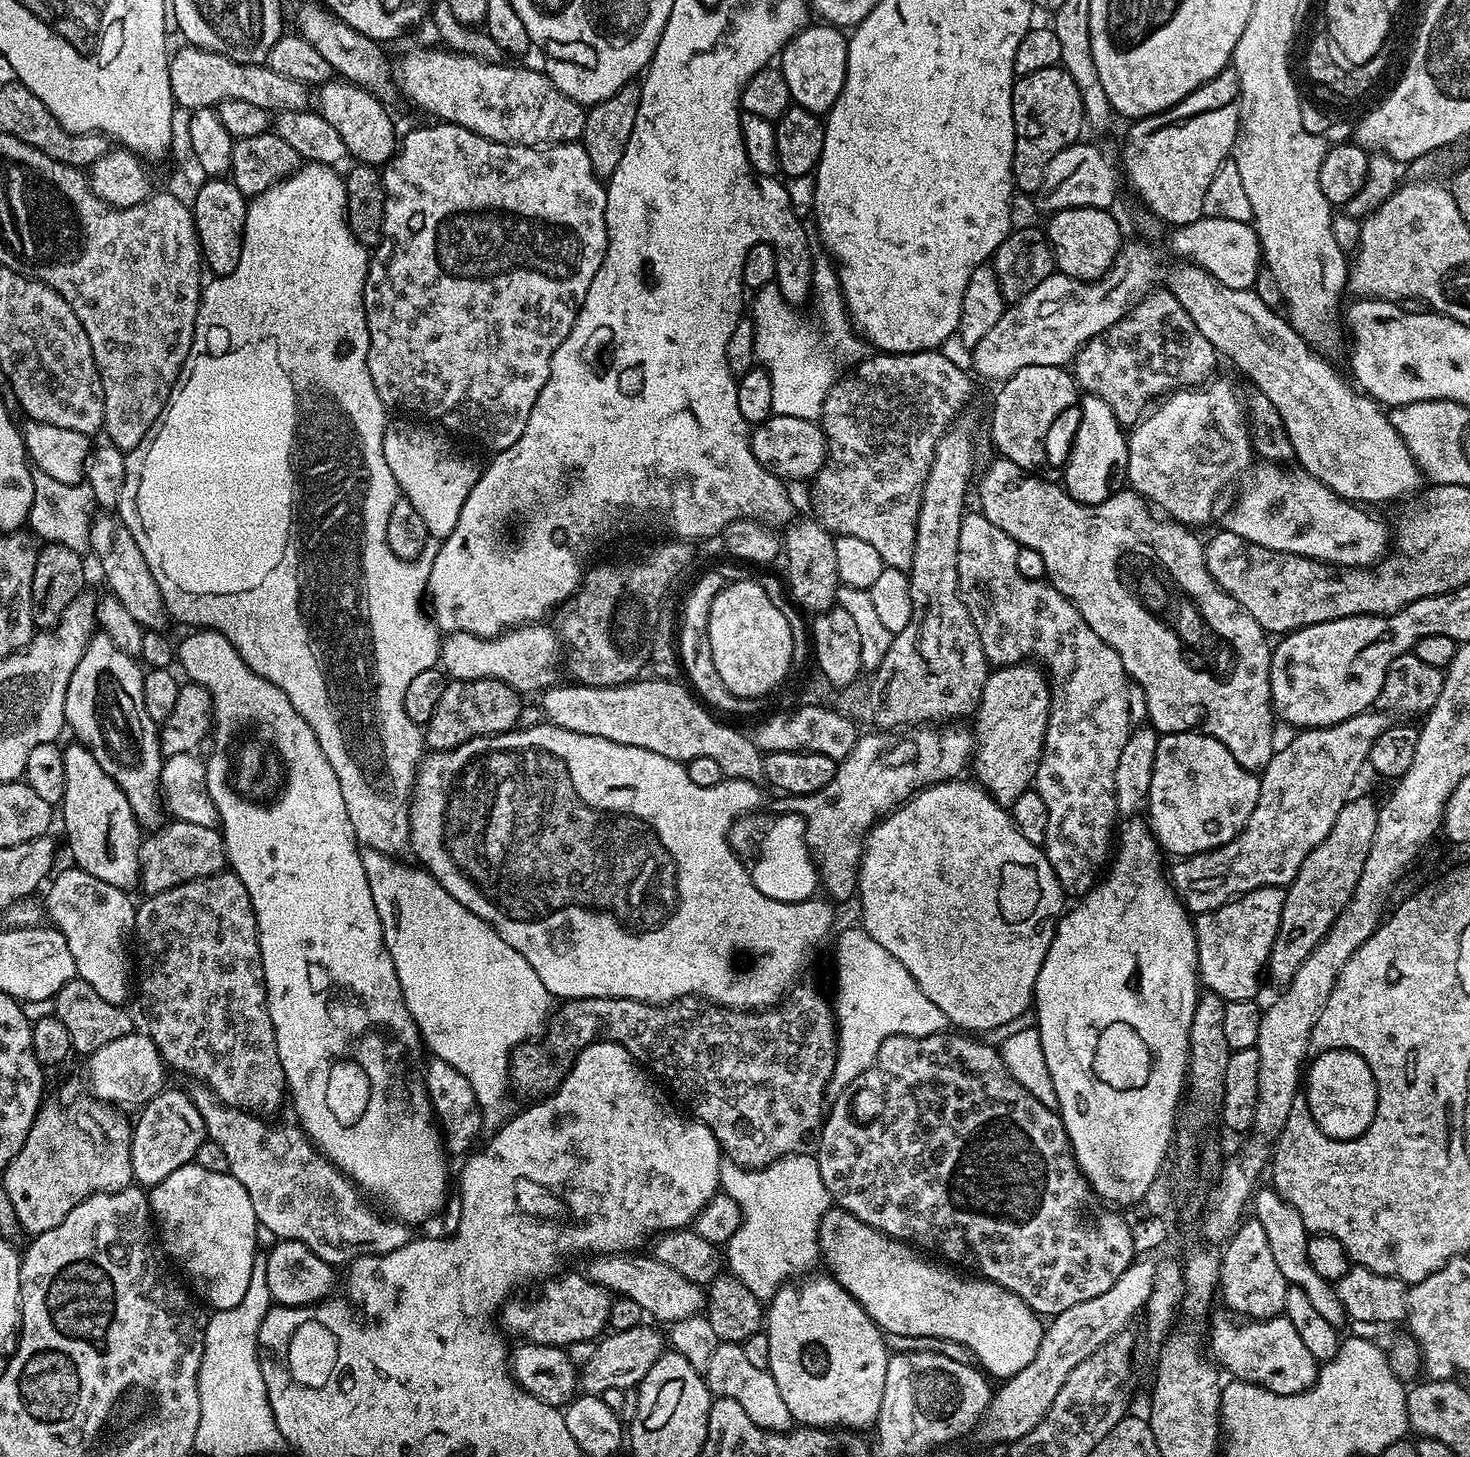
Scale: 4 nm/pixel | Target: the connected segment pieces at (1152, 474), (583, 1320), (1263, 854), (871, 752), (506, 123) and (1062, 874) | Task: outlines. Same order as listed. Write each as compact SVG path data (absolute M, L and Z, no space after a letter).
M1209 379L1194 388L1181 388L1163 397L1127 433L1127 487L1144 497L1149 505L1155 506L1165 517L1185 526L1210 523L1216 512L1216 499L1254 464L1252 433L1241 393L1236 393L1230 381L1216 379Z
M567 1272L545 1279L539 1285L540 1297L537 1300L505 1300L498 1313L499 1327L509 1337L521 1336L519 1339L529 1344L562 1349L574 1342L596 1340L608 1328L613 1293L589 1280L587 1275Z
M1369 710L1354 714L1354 718L1346 718L1346 722L1338 722L1329 728L1305 728L1295 733L1296 737L1289 742L1285 748L1277 747L1273 751L1270 762L1264 767L1263 772L1259 773L1260 789L1258 790L1258 802L1254 806L1254 814L1250 814L1250 822L1246 822L1246 826L1240 833L1232 839L1229 844L1223 844L1220 848L1215 848L1209 852L1200 852L1197 856L1186 856L1175 861L1176 864L1170 868L1170 879L1173 888L1176 889L1177 896L1180 897L1184 907L1189 913L1199 914L1201 912L1216 912L1223 904L1229 904L1237 896L1244 896L1250 890L1258 890L1259 888L1279 888L1291 884L1292 879L1298 874L1298 870L1302 866L1302 862L1306 862L1306 858L1310 854L1310 850L1314 850L1314 846L1318 846L1326 838L1326 834L1330 834L1330 826L1334 826L1334 818L1338 818L1338 810L1342 810L1342 806L1353 795L1352 787L1356 784L1356 771L1367 765L1368 755L1370 754L1370 746L1374 746L1375 740L1390 727L1389 713L1383 710Z
M948 722L941 727L944 728L941 732L936 726L900 726L895 730L875 730L876 732L868 732L865 736L863 733L857 739L854 750L850 750L850 754L846 754L846 758L837 763L834 778L830 778L830 782L822 786L822 790L812 792L808 796L784 794L779 797L780 801L777 802L775 810L777 813L798 812L804 816L805 838L819 869L819 883L823 891L829 892L827 895L833 901L848 900L851 896L853 899L857 895L864 842L877 820L900 807L923 788L957 779L963 773L960 771L971 765L976 737L971 727L963 728L964 726L960 722Z
M413 46L400 61L394 64L394 83L401 97L405 96L408 100L413 100L424 112L429 112L429 117L445 124L457 124L471 132L477 132L480 136L485 136L488 140L497 140L499 144L531 144L533 146L547 146L550 144L570 144L579 141L584 135L586 126L586 108L585 105L574 102L562 90L554 86L554 82L543 71L535 72L532 68L507 68L504 64L483 64L475 54L465 54L462 52L453 52L445 50L440 46L421 47Z
M976 510L965 515L962 530L958 530L958 586L962 602L966 610L970 610L974 630L978 630L978 638L982 638L982 650L989 665L1035 661L1047 675L1052 689L1052 709L1034 781L1034 791L1042 794L1048 811L1042 847L1065 894L1082 897L1096 887L1110 860L1108 839L1111 836L1113 839L1112 822L1118 818L1114 772L1118 770L1118 758L1122 758L1122 750L1134 728L1128 701L1128 672L1122 666L1122 658L1086 626L1086 618L1078 614L1057 588L1043 579L1027 580L1018 572L1018 545L1014 538L998 530L994 522Z

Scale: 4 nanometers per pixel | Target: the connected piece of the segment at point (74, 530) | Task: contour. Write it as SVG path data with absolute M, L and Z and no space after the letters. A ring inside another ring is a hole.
M34 470L32 486L33 498L27 519L29 529L47 543L66 545L75 552L87 553L89 551L89 526L96 508L93 490L87 482L64 483L48 474Z

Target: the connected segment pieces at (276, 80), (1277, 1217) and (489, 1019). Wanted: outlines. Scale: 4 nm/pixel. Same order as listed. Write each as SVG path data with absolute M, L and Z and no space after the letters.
M183 46L171 53L168 62L168 73L170 74L170 90L172 99L177 105L180 104L187 110L197 108L215 108L226 98L239 98L250 102L254 106L262 106L270 114L279 114L281 112L302 112L309 107L308 92L309 85L298 82L294 78L286 78L283 74L274 74L274 70L268 67L267 63L262 64L243 64L234 62L217 52L211 52L205 48L194 48Z
M1260 1186L1253 1191L1250 1197L1250 1212L1258 1222L1262 1222L1262 1230L1266 1234L1266 1239L1270 1241L1270 1251L1278 1270L1282 1270L1282 1278L1286 1278L1286 1282L1291 1287L1302 1290L1302 1294L1310 1298L1314 1310L1318 1310L1318 1314L1322 1314L1326 1322L1337 1326L1343 1325L1342 1322L1345 1323L1346 1320L1344 1307L1342 1302L1338 1302L1333 1281L1321 1278L1306 1258L1306 1246L1310 1233L1308 1227L1302 1222L1302 1214L1298 1214L1298 1210L1294 1210L1294 1206L1290 1206L1290 1202L1281 1198L1271 1186L1265 1186L1265 1188Z
M364 848L360 857L362 866L366 870L366 882L370 882L370 894L374 894L374 906L378 906L378 918L382 922L384 931L384 945L394 962L398 982L402 986L402 998L418 1026L423 1045L427 1051L428 1048L432 1051L431 1055L435 1059L454 1066L454 1070L458 1070L458 1074L462 1074L462 1078L466 1078L466 1082L470 1082L476 1095L476 1101L485 1113L493 1112L494 1115L503 1117L505 1115L503 1112L508 1108L508 1100L504 1095L509 1095L510 1092L508 1070L511 1055L520 1045L535 1041L539 1037L536 1035L543 1030L547 1020L549 1023L550 1017L553 1015L554 997L546 990L546 986L542 986L542 978L538 978L538 974L534 974L534 966L530 966L530 962L526 962L526 958L522 958L522 954L518 954L518 950L514 950L514 946L510 946L510 942L503 940L487 922L478 918L478 914L470 914L470 910L466 910L466 906L462 906L462 902L450 898L450 894L446 894L446 890L442 890L438 881L429 872L424 871L423 867L411 868L410 865L403 864L403 859L387 856L373 848Z

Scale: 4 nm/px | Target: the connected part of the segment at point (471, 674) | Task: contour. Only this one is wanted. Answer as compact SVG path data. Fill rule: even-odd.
M547 623L521 624L499 636L475 636L465 632L449 632L440 645L439 663L454 680L490 678L501 680L521 694L539 693L557 683L556 663L562 660L562 645L557 633Z

